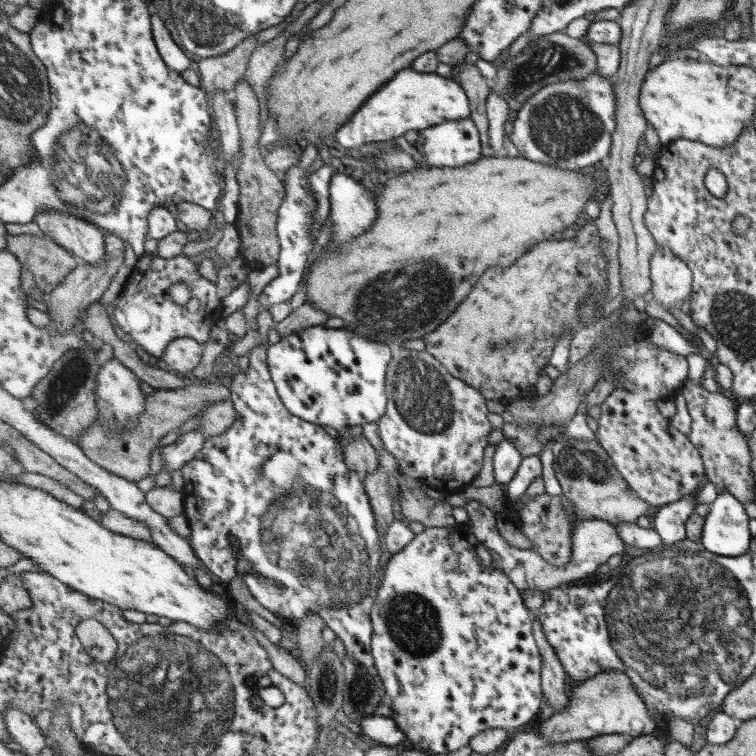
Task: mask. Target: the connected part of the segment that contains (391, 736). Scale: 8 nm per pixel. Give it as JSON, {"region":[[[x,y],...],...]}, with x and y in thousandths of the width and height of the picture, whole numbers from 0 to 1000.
{"region":[[[483,947],[472,955],[476,971],[492,984],[515,988],[530,988],[538,974],[517,948]]]}

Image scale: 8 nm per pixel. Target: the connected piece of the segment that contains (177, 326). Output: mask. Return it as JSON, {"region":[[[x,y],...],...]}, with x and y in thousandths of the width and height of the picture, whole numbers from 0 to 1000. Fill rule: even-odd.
{"region":[[[192,335],[183,341],[148,411],[164,440],[172,443],[177,455],[198,471],[214,474],[218,463],[234,451],[234,447],[255,447],[269,455],[276,451],[283,429],[292,421],[295,399],[294,394],[287,392],[287,378],[269,368],[261,357],[262,349],[257,349],[243,337],[213,341],[210,336],[204,339]],[[237,372],[247,372],[255,380],[255,394],[247,402],[234,402],[224,392],[224,382]]]}

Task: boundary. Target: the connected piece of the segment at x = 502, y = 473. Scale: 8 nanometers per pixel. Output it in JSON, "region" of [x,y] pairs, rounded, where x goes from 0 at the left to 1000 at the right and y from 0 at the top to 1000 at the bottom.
{"region":[[[667,579],[655,589],[656,595],[652,604],[655,639],[673,640],[692,611],[692,599],[673,581]]]}

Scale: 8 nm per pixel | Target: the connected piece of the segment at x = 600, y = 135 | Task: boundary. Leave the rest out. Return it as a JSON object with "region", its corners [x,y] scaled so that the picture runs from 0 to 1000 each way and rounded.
{"region":[[[787,93],[771,104],[721,112],[692,138],[679,163],[675,187],[700,212],[758,226],[790,217],[808,201],[806,185],[815,169],[813,108]]]}

